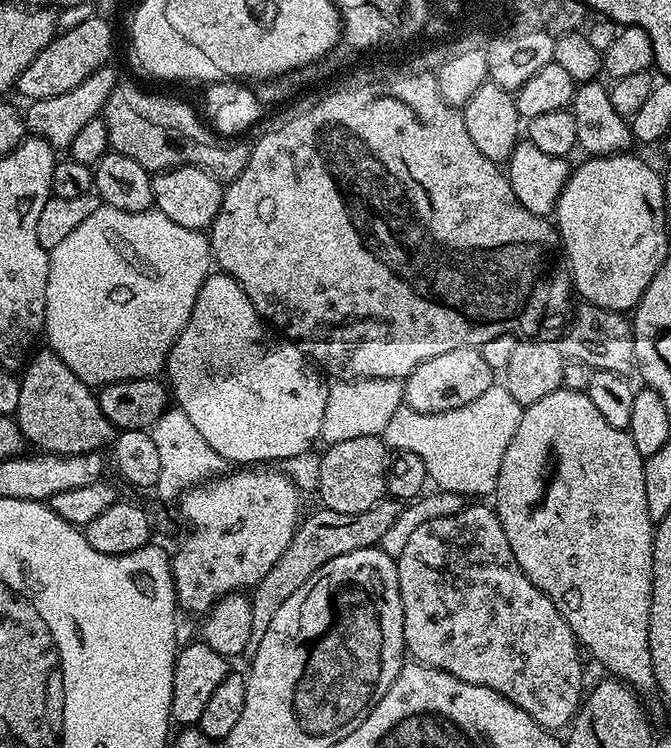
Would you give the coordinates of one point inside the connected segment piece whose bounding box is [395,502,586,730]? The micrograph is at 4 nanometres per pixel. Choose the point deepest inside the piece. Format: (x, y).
(468, 609)

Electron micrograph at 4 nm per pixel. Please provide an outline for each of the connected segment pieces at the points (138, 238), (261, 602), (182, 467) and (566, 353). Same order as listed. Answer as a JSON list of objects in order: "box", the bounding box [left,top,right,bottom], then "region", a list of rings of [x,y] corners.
[{"box":[43,206,210,386],"region":[[[101,206],[98,210],[94,210],[94,214],[90,214],[90,218],[86,218],[86,222],[82,222],[82,226],[78,226],[78,230],[74,230],[74,234],[69,234],[63,242],[58,242],[56,248],[51,249],[48,258],[48,281],[46,282],[46,310],[44,311],[44,331],[43,335],[48,336],[47,347],[55,354],[82,380],[82,382],[91,386],[103,386],[105,384],[113,384],[114,382],[122,382],[123,380],[146,380],[157,375],[156,371],[163,369],[168,362],[168,352],[174,346],[174,342],[178,338],[178,334],[186,326],[186,322],[190,318],[190,314],[194,310],[194,302],[198,298],[198,290],[202,290],[204,280],[210,274],[210,240],[207,235],[202,234],[198,230],[186,230],[186,226],[178,226],[178,222],[170,222],[170,218],[166,218],[166,214],[149,210],[146,212],[127,212],[126,210],[118,210]]]},{"box":[233,498,401,674],"region":[[[385,498],[374,506],[370,506],[370,510],[366,510],[362,514],[343,514],[338,511],[318,508],[314,514],[309,517],[307,515],[296,529],[296,534],[291,539],[290,546],[286,548],[285,554],[282,554],[282,558],[262,578],[262,582],[256,584],[252,590],[250,596],[252,601],[250,637],[249,641],[246,642],[245,650],[233,661],[233,669],[244,674],[251,668],[254,655],[258,652],[259,643],[262,642],[271,619],[274,618],[286,599],[294,594],[294,591],[314,576],[326,562],[353,550],[377,547],[380,539],[386,534],[386,530],[390,530],[390,526],[394,526],[401,511],[401,501]]]},{"box":[150,406,226,501],"region":[[[175,406],[165,408],[164,413],[152,425],[150,433],[155,445],[158,446],[161,466],[154,492],[162,499],[175,501],[189,488],[211,480],[225,471],[226,462],[207,444],[206,438],[202,438],[202,434],[194,430],[190,418],[186,418],[186,414],[182,414],[180,408]]]},{"box":[558,303,636,374],"region":[[[581,303],[562,335],[564,337],[559,337],[558,343],[565,361],[586,362],[586,366],[593,370],[610,370],[621,374],[633,371],[636,362],[634,338],[629,317],[625,313],[611,312],[609,308],[600,308],[597,304]]]}]

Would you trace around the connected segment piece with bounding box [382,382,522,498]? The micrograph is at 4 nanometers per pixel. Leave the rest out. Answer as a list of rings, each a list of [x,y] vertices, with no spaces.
[[[494,382],[486,394],[474,398],[474,402],[466,402],[466,406],[458,406],[458,410],[446,410],[442,414],[422,414],[413,408],[402,406],[394,410],[394,418],[386,422],[386,430],[382,439],[389,449],[396,452],[413,452],[422,458],[428,471],[428,479],[441,492],[453,492],[465,498],[491,497],[496,490],[498,474],[502,470],[502,454],[506,454],[506,446],[514,438],[518,430],[522,406],[504,388],[503,383]]]

